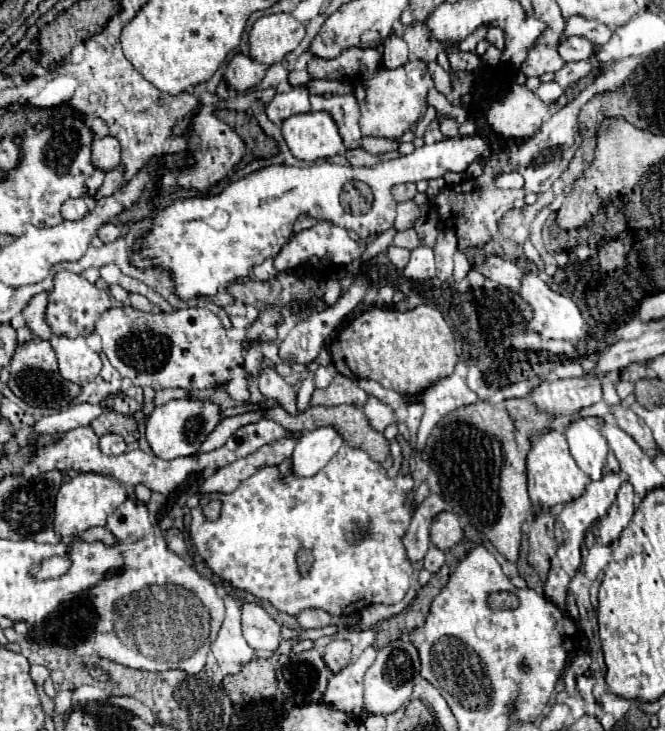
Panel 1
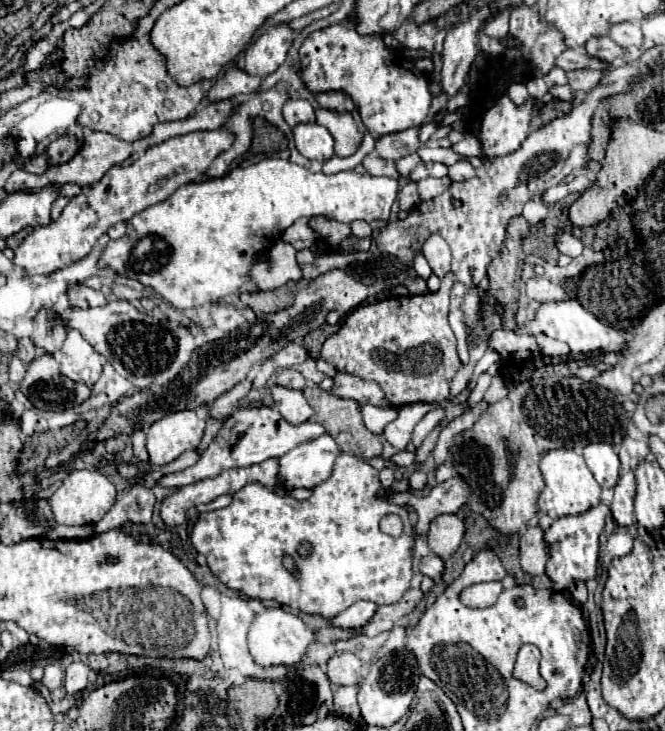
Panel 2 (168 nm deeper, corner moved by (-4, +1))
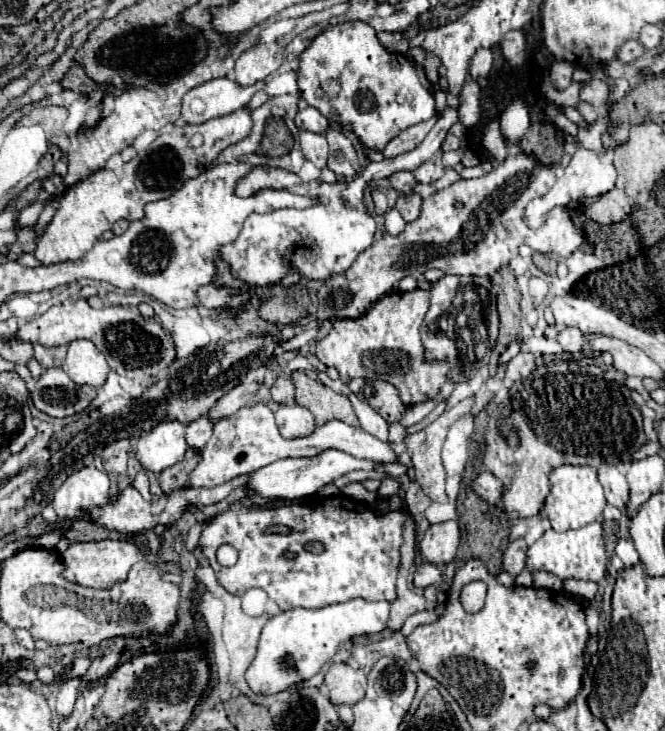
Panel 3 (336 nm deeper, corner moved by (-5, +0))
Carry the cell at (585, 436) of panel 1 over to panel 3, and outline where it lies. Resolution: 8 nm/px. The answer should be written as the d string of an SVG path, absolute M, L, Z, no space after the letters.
M607 462L597 466L597 474L599 474L599 482L603 484L607 502L617 508L625 508L629 500L629 486L625 476L613 464L607 464Z

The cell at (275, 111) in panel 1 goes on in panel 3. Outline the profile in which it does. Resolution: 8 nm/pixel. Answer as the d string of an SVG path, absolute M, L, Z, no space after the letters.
M305 106L297 112L295 116L295 126L299 130L311 130L311 132L325 132L325 128L329 126L327 118L321 116L321 112L313 106Z

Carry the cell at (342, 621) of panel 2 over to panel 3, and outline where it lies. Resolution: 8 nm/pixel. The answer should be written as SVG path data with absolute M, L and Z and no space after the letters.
M355 598L319 610L293 608L269 618L261 630L257 656L247 670L247 684L257 694L277 694L301 680L315 676L329 662L345 640L359 634L375 634L387 626L389 602L367 602Z

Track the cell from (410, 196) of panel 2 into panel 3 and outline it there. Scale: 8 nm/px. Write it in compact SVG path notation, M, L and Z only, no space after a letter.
M407 192L407 194L401 194L399 200L397 200L397 210L401 212L401 216L411 222L419 216L421 212L421 196L417 192Z

